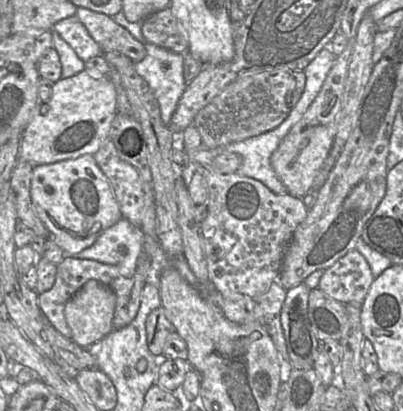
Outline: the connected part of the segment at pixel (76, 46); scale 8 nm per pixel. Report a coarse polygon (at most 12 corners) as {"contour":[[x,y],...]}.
{"contour":[[76,16],[53,29],[84,63],[101,47]]}

